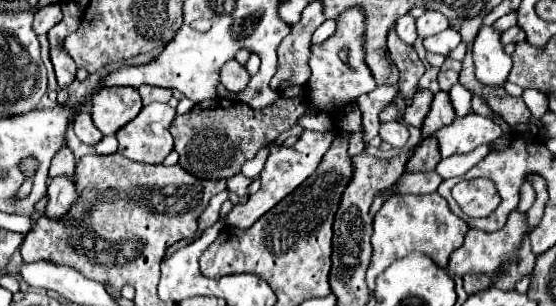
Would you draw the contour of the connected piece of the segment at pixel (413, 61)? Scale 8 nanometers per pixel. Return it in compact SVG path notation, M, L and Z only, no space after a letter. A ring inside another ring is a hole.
M389 31L389 41L387 41L387 49L391 53L393 63L399 69L399 95L405 99L405 103L411 103L415 87L421 79L421 75L425 73L425 67L421 63L421 59L417 57L415 49L407 43L403 43L395 31Z

